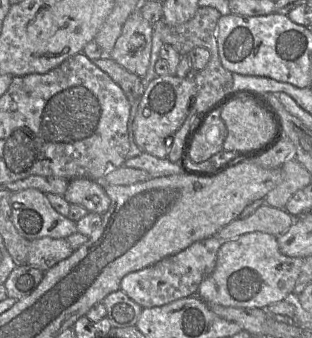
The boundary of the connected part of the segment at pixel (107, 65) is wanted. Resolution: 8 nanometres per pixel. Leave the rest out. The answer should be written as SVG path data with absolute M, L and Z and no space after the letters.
M111 57L99 58L94 62L124 91L125 95L131 103L129 119L131 119L131 122L133 122L138 111L141 96L144 92L143 79L125 69Z

